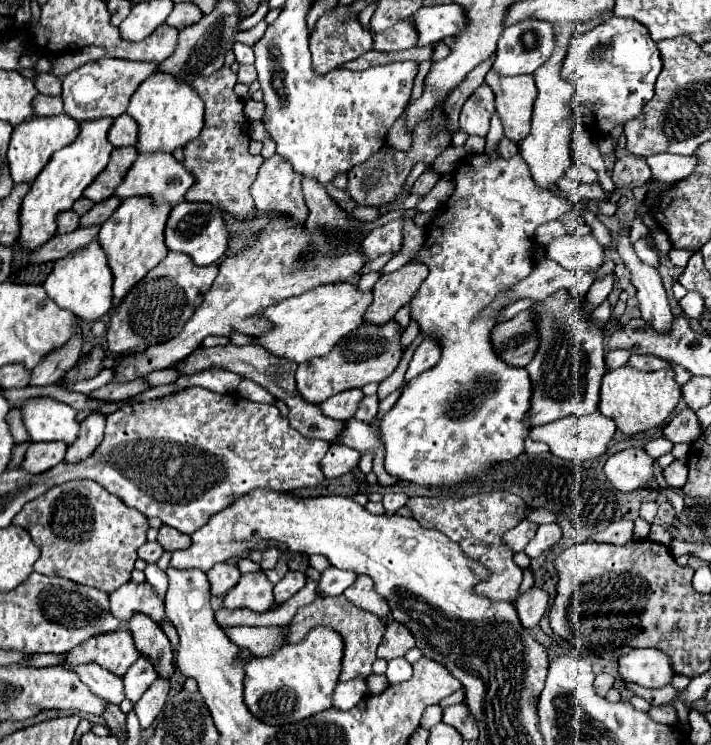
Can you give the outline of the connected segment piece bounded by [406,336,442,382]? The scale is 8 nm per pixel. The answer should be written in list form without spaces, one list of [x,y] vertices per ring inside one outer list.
[[[436,336],[424,338],[424,342],[416,348],[416,352],[412,356],[412,362],[406,372],[406,382],[412,380],[414,376],[422,374],[424,370],[430,370],[440,360],[440,354],[442,354],[442,348],[440,348],[440,342],[436,340]]]

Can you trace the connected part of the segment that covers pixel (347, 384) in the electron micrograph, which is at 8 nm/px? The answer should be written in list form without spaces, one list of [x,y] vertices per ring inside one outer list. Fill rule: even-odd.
[[[390,320],[380,328],[372,328],[372,324],[364,324],[358,330],[344,336],[328,356],[318,356],[316,360],[308,360],[298,366],[296,370],[296,386],[302,398],[310,404],[320,404],[330,396],[350,390],[350,388],[364,388],[366,384],[380,384],[386,380],[398,366],[403,351],[400,346],[404,328]]]

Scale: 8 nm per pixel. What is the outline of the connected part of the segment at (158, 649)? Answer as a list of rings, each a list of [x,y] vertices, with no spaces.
[[[132,614],[132,618],[128,620],[128,628],[134,636],[136,648],[156,664],[158,674],[162,678],[172,676],[174,672],[172,646],[166,634],[162,632],[162,628],[156,622],[152,622],[150,616],[144,616],[144,614]]]

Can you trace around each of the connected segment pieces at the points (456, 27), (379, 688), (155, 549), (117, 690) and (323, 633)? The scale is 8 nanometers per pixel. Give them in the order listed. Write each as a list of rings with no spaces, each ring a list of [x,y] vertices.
[[[442,4],[432,8],[420,8],[410,16],[420,38],[418,46],[444,40],[446,36],[458,36],[468,26],[468,14],[458,4]]]
[[[371,674],[367,680],[367,691],[370,695],[381,694],[388,686],[388,680],[385,675]]]
[[[146,542],[146,544],[142,544],[138,548],[138,558],[146,560],[148,564],[152,564],[152,562],[156,562],[162,556],[162,552],[164,550],[162,550],[162,546],[158,542]]]
[[[80,664],[74,671],[80,680],[102,700],[120,704],[124,700],[124,688],[122,688],[122,678],[114,676],[112,672],[100,668],[98,664]]]
[[[316,626],[296,646],[282,646],[276,654],[266,658],[252,658],[246,662],[244,672],[244,704],[258,720],[278,726],[304,720],[320,710],[332,706],[332,692],[338,684],[342,640],[332,628]]]

